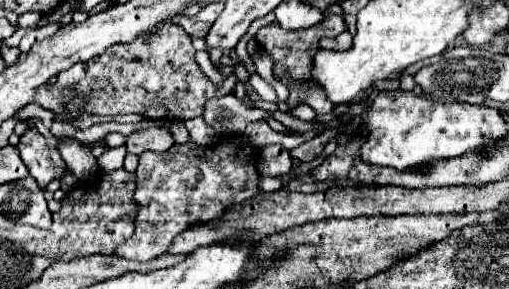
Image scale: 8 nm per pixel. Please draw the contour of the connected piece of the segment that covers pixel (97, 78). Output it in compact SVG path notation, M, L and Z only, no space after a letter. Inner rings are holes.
M159 24L157 30L149 36L141 36L127 44L113 44L99 56L93 56L93 60L75 64L69 70L61 72L53 86L43 84L41 88L37 88L37 104L47 110L53 110L55 114L67 114L69 102L61 100L61 90L77 90L85 98L77 108L79 112L97 116L133 112L153 120L187 120L201 116L207 100L233 92L235 84L237 78L229 74L225 84L221 88L215 88L195 62L195 48L191 46L191 36L181 26Z

